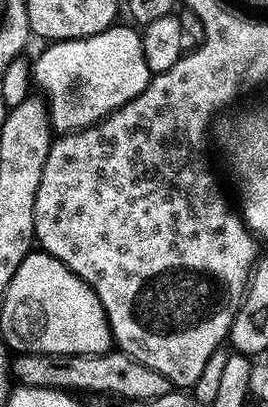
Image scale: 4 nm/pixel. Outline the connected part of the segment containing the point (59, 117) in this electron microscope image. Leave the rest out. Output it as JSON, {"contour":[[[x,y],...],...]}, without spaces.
{"contour":[[[120,22],[102,30],[102,34],[84,36],[81,40],[57,40],[49,43],[45,47],[48,49],[34,60],[31,79],[37,89],[44,91],[48,119],[57,133],[91,128],[146,90],[154,73],[146,66],[140,32],[132,28]]]}

